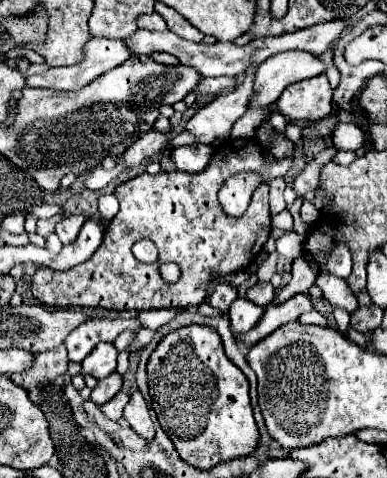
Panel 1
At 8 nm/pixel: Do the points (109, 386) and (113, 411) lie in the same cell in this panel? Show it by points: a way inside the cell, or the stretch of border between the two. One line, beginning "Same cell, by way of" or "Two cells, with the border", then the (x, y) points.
Two cells, with the border (97, 408), (99, 406), (105, 405), (106, 403), (108, 403), (108, 401), (111, 401), (112, 397), (114, 397), (116, 393), (119, 393), (122, 390)

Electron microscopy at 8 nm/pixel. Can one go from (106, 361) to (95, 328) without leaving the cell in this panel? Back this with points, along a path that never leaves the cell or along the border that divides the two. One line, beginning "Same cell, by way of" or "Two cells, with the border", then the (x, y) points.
Two cells, with the border (81, 363), (96, 348), (96, 345), (98, 345), (98, 343), (114, 342)

